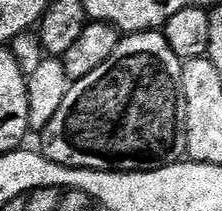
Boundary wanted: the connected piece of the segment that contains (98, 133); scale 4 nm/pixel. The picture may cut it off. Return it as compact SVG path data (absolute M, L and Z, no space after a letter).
M161 31L132 32L123 35L119 39L116 50L112 50L108 59L100 62L100 66L96 66L96 70L92 70L92 74L84 74L84 78L71 83L68 94L64 94L64 102L60 102L60 110L56 110L56 114L52 114L52 122L48 122L48 126L41 129L40 151L42 155L65 168L87 168L97 172L149 172L152 168L163 168L169 164L179 163L186 156L186 107L183 104L182 95L183 63Z

